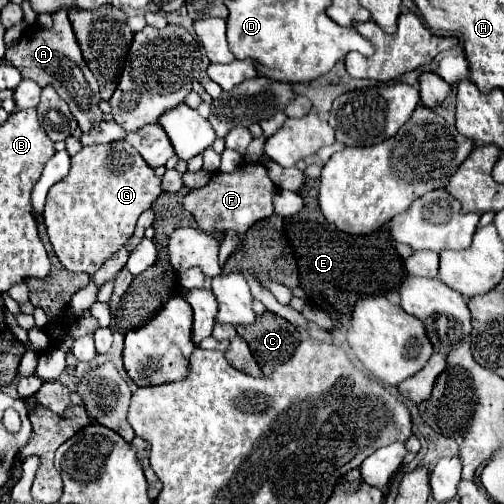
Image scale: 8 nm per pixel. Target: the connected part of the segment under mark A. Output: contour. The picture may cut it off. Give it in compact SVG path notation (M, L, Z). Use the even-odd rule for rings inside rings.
M59 9L51 17L53 17L51 29L43 29L43 27L27 29L17 41L17 45L5 51L5 59L13 67L17 67L25 79L33 79L39 87L51 85L59 93L59 97L67 101L75 121L79 123L79 129L89 131L91 123L103 119L103 113L99 109L99 101L101 101L99 85L81 57L81 49L75 41L75 33L67 19L67 9Z

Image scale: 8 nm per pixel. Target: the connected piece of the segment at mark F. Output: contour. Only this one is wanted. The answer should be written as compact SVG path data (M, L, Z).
M245 163L233 173L219 173L219 171L213 173L205 187L189 191L183 197L183 209L195 217L197 229L207 235L225 233L225 231L237 231L243 235L255 221L265 219L273 213L275 193L277 187L269 179L265 165Z

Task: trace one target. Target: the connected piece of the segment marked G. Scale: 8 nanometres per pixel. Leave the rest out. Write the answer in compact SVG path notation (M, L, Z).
M127 141L83 147L71 157L71 169L49 189L43 219L61 265L93 275L133 235L139 215L161 193L161 179Z

